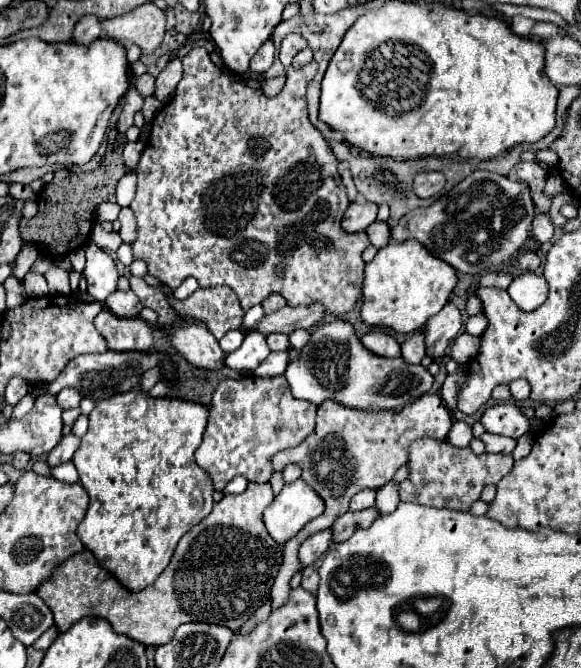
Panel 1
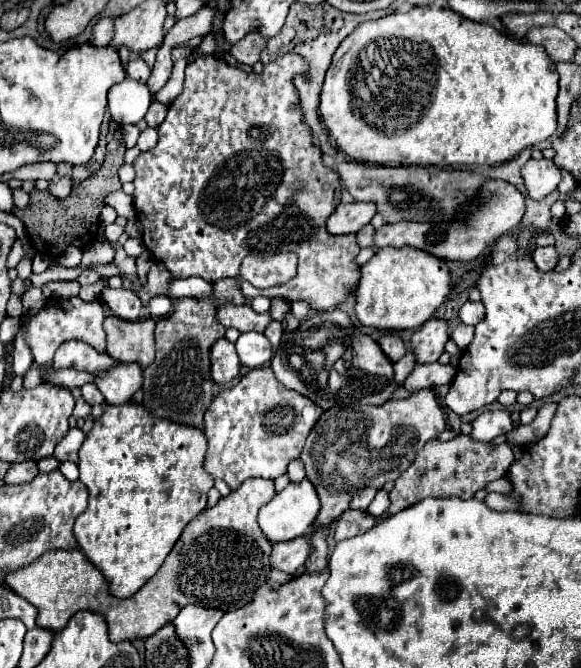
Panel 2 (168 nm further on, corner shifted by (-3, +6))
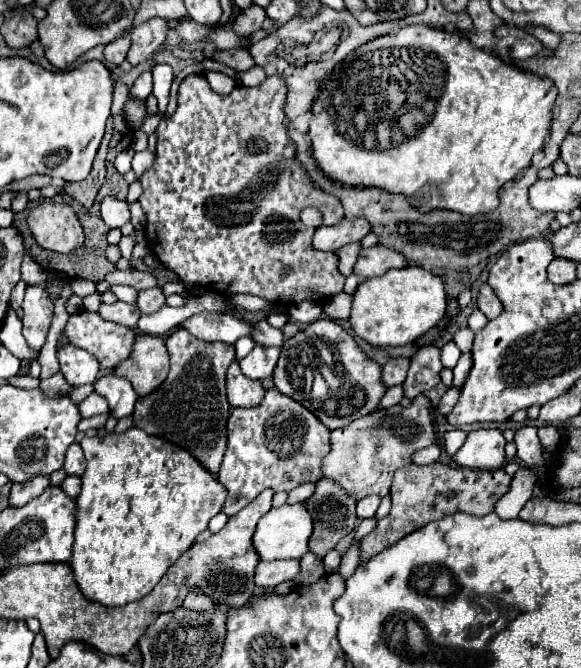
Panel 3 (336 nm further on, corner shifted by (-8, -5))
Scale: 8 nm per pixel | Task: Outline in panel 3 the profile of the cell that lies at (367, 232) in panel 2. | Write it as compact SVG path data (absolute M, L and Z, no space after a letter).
M346 244L344 248L340 248L336 252L338 256L338 268L340 268L340 274L342 276L350 276L352 274L352 268L354 268L354 262L356 262L356 256L360 254L360 244Z

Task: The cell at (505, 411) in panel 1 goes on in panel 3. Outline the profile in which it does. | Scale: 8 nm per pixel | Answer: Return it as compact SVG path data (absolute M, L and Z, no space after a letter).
M476 430L468 434L462 448L452 458L462 468L498 470L506 464L504 446L506 440L500 430Z

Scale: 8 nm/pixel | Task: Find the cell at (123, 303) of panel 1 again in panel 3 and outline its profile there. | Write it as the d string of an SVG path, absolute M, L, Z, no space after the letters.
M126 302L100 304L98 314L100 314L100 318L104 318L104 320L108 320L108 322L116 322L116 324L130 326L130 328L136 328L136 318L140 318L138 306L126 304Z

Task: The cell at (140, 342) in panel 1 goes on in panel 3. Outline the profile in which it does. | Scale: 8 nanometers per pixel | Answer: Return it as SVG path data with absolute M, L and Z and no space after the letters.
M136 336L132 356L114 368L114 374L126 378L138 392L138 398L152 394L168 376L170 362L164 340L158 336Z

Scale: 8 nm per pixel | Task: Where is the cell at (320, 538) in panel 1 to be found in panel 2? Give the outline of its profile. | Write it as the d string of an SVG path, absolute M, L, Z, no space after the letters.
M303 535L285 543L275 543L275 551L271 553L271 565L273 569L293 575L299 567L305 565L311 553L313 553L311 535Z

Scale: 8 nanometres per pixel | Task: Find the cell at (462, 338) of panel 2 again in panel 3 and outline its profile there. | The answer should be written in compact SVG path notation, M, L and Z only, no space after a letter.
M470 328L458 330L458 332L454 334L454 344L460 348L460 352L470 352L472 342L474 342L474 332L472 332Z

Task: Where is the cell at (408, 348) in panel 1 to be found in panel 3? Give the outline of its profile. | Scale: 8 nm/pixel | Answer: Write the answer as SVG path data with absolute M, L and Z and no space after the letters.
M396 386L396 388L388 388L386 394L382 396L378 408L384 410L384 408L390 408L390 406L396 406L400 402L400 398L404 398L404 392L402 392L402 386Z

